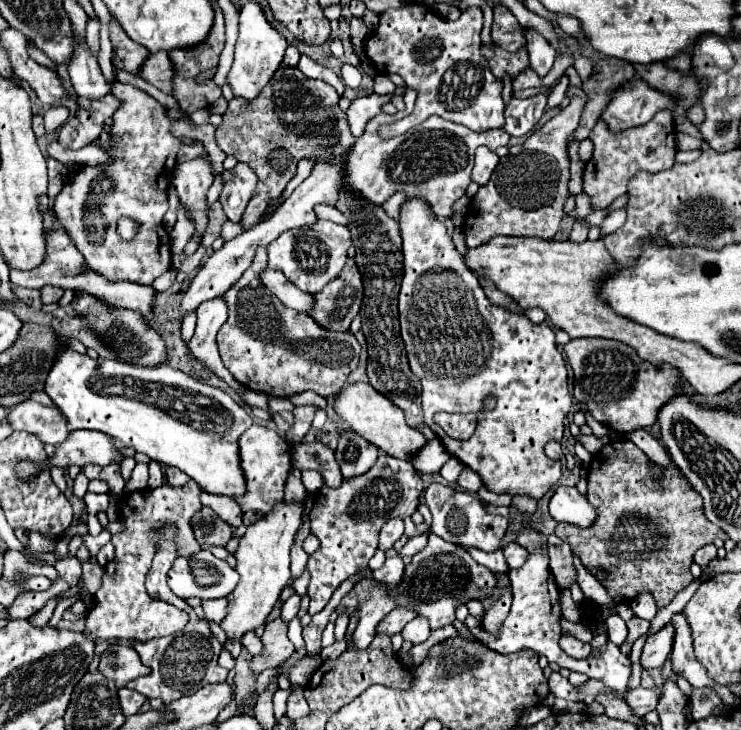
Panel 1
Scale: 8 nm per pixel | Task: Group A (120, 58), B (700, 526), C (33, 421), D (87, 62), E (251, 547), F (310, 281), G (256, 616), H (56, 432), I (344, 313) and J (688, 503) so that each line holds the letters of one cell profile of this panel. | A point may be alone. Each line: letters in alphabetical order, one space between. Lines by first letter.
A
B J
C H
D
E G
F
I

